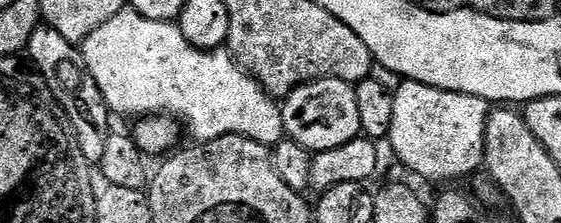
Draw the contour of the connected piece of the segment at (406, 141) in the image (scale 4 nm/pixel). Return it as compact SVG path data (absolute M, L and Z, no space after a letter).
M403 80L400 89L394 93L393 123L388 136L397 162L402 163L407 172L422 175L433 183L456 179L478 169L480 171L485 164L487 117L491 110L490 101L484 98Z

